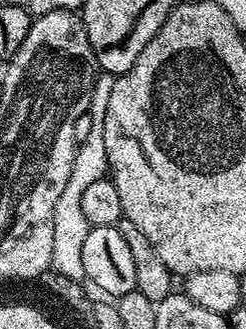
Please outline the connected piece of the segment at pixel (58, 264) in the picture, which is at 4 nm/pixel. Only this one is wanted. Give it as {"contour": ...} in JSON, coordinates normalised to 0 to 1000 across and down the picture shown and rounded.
{"contour":[[[411,219],[394,228],[394,249],[378,258],[378,307],[362,313],[354,337],[362,398],[350,407],[341,398],[337,416],[317,429],[289,535],[272,547],[272,571],[256,571],[256,587],[240,593],[240,611],[224,617],[224,742],[215,745],[211,818],[228,830],[280,842],[289,854],[317,860],[346,845],[337,827],[337,739],[354,733],[354,705],[366,693],[354,657],[337,657],[329,599],[366,559],[386,559],[386,547],[431,538],[443,523],[435,450],[419,441],[419,389],[427,386],[435,304],[451,292],[459,243],[463,228],[455,225]]]}

